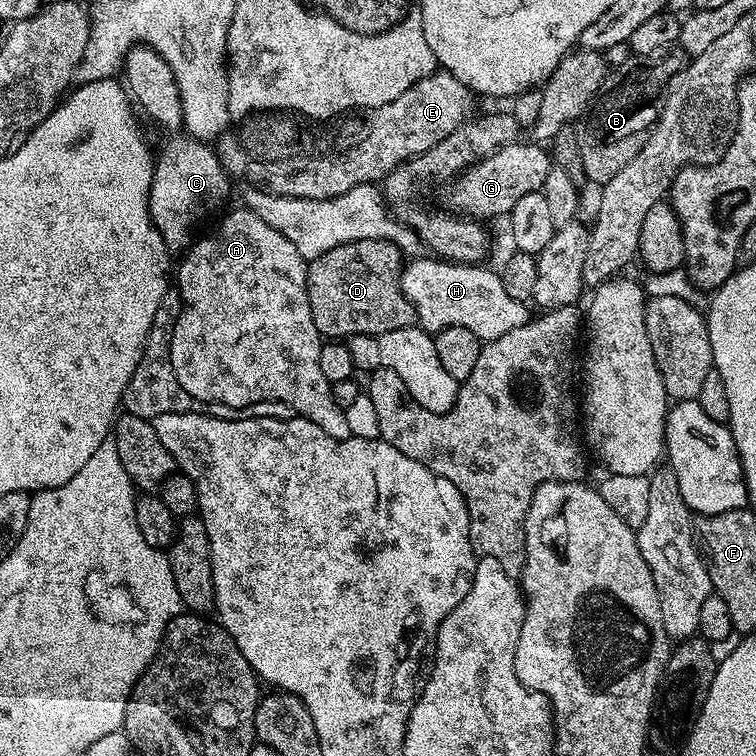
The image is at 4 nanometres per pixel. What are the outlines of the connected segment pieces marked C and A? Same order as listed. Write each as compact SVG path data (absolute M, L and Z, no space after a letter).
M139 44L133 47L125 56L123 67L125 85L135 99L137 105L160 126L166 130L179 130L180 132L167 138L160 152L157 151L153 165L151 178L151 190L148 195L148 209L150 210L151 220L155 228L162 236L163 241L171 253L178 254L185 251L192 242L192 232L198 216L206 216L222 205L230 192L232 186L228 174L221 166L217 158L215 149L205 141L200 141L196 137L190 136L183 129L184 115L182 114L181 94L178 90L177 80L174 78L170 66L161 58L158 52L153 51L150 46Z
M240 206L240 208L234 209L229 216L222 217L220 225L209 236L204 236L200 241L198 240L179 257L181 259L180 265L177 268L175 265L174 268L174 288L175 291L180 293L182 307L179 316L176 318L176 325L170 329L168 349L170 350L172 369L182 386L182 390L186 390L186 394L204 400L208 404L225 404L235 408L245 408L251 404L266 402L267 400L281 400L286 402L286 406L292 408L295 415L305 416L307 420L314 422L314 426L326 430L326 434L330 438L348 439L352 434L344 417L345 409L340 408L338 402L334 402L332 385L329 384L326 374L322 374L322 370L318 366L322 337L319 330L314 326L314 318L310 310L308 266L302 258L302 254L298 254L298 250L294 250L294 242L290 242L282 234L278 234L278 230L266 226L266 222L262 222L262 218L258 218L258 214L254 214L246 206Z

